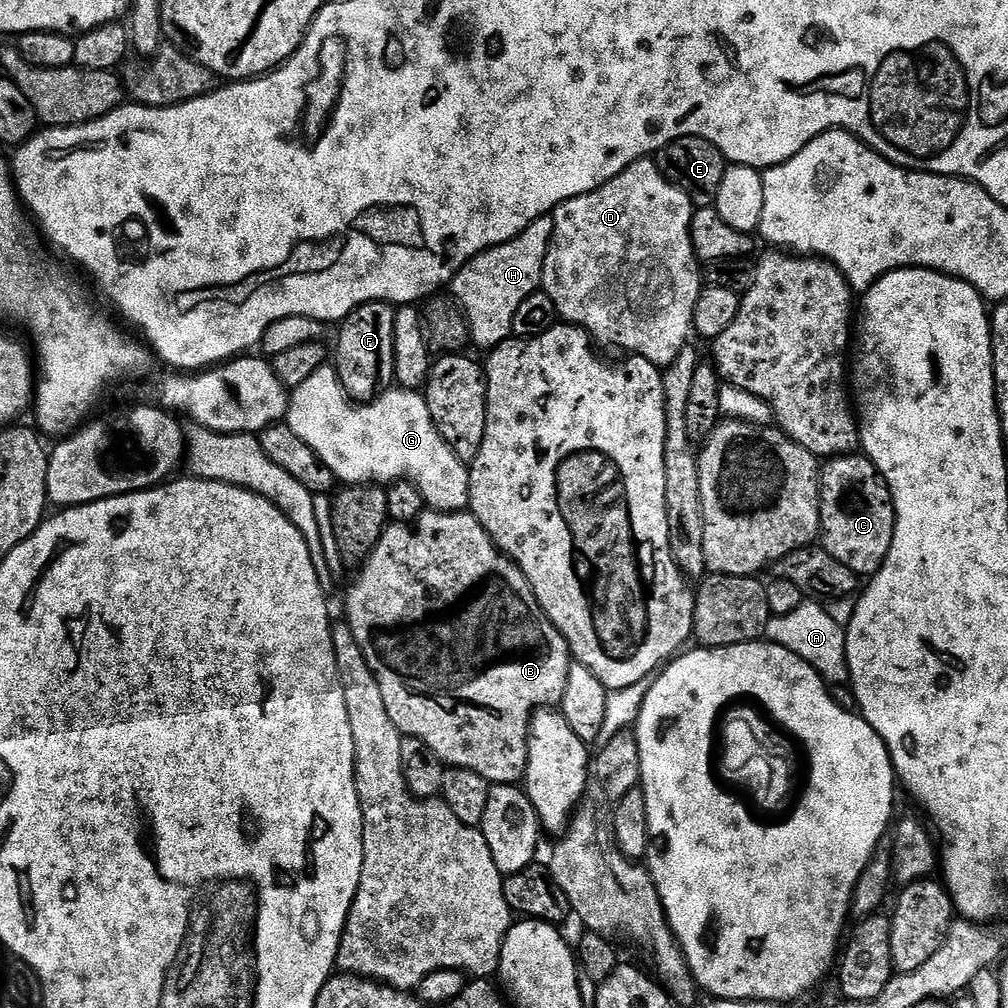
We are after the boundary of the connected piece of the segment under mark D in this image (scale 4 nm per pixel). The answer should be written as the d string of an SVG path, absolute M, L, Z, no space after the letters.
M652 158L635 160L630 167L622 170L622 174L610 178L610 182L606 182L598 190L594 190L590 194L582 194L578 198L570 198L558 205L555 212L551 213L554 234L550 242L550 250L546 254L542 285L543 292L550 294L550 298L554 302L557 317L565 324L575 324L578 328L585 328L589 336L595 338L599 343L601 340L604 344L625 348L625 353L646 358L646 362L656 365L661 370L669 368L674 362L674 358L678 358L680 351L689 343L688 335L694 332L696 303L702 291L702 264L692 245L693 211L692 199L678 185L670 183L661 174L655 159Z

